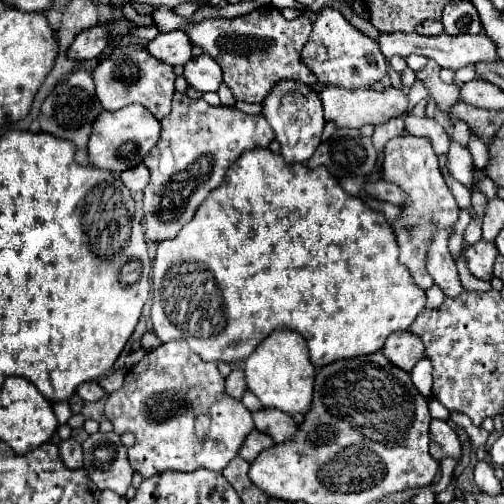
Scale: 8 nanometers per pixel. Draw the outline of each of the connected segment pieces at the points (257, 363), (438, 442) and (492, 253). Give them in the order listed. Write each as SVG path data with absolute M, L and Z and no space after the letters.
M275 331L249 355L245 361L245 377L249 391L253 391L263 407L279 409L289 415L307 413L313 401L313 383L315 383L315 367L309 361L309 349L305 339L293 331Z
M431 419L431 447L429 453L433 459L443 459L443 457L461 457L461 443L457 433L447 421L441 419Z
M481 239L475 245L467 247L465 261L467 261L471 275L475 275L477 279L483 279L483 281L491 281L493 263L495 263L497 255L499 255L499 251L497 251L495 243L491 243L491 241Z

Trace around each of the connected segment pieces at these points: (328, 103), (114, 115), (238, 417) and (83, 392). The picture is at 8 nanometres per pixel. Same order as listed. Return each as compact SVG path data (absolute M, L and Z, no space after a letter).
M325 87L319 93L319 99L323 103L325 121L335 123L337 127L363 127L367 123L379 125L393 117L401 117L407 111L407 93L395 87L389 87L385 91L373 91L373 89L345 91L343 87Z
M137 103L119 111L101 111L93 123L93 131L87 143L89 165L107 171L125 171L127 167L141 163L143 157L153 149L153 143L157 143L159 129L161 123L153 119L153 115L149 115L149 111L145 111L145 107Z
M183 339L169 341L149 351L131 371L125 375L125 383L119 391L113 391L105 401L105 417L113 423L117 435L125 431L135 433L135 445L129 447L129 463L133 471L149 479L157 473L175 471L195 471L199 467L211 471L223 471L231 459L239 455L245 437L255 429L251 411L237 399L225 393L225 377L219 373L217 363L205 363L197 353L193 353Z
M87 381L87 383L81 383L77 387L77 395L83 401L99 401L105 395L105 391L103 391L103 387L97 381Z

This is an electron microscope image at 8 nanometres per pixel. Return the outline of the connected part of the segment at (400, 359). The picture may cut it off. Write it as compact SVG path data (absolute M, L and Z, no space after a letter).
M411 331L391 333L385 341L383 355L403 371L411 371L419 359L423 359L423 343Z

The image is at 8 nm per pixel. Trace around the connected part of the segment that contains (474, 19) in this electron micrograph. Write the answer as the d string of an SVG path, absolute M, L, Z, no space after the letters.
M471 1L447 3L441 23L445 25L445 33L449 33L449 35L461 35L461 33L477 35L483 31L481 21L479 21L479 13L471 5Z

